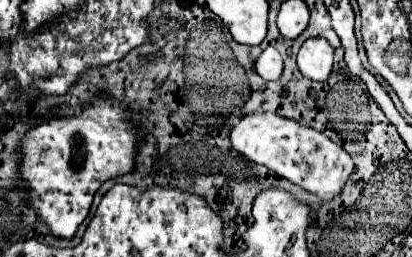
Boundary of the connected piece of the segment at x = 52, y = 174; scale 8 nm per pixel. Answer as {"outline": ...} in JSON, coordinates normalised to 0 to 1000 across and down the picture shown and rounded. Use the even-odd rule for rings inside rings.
{"outline":[[[233,385],[214,424],[189,455],[146,455],[121,463],[117,479],[92,486],[87,502],[68,510],[68,525],[53,549],[53,603],[58,626],[49,642],[49,689],[58,696],[53,720],[73,743],[73,798],[87,813],[87,829],[121,875],[121,907],[136,922],[175,930],[189,875],[214,837],[214,813],[223,798],[223,767],[243,712],[257,696],[316,673],[325,658],[325,564],[335,541],[335,518],[320,510],[316,455],[301,447],[306,416],[277,385]]]}

